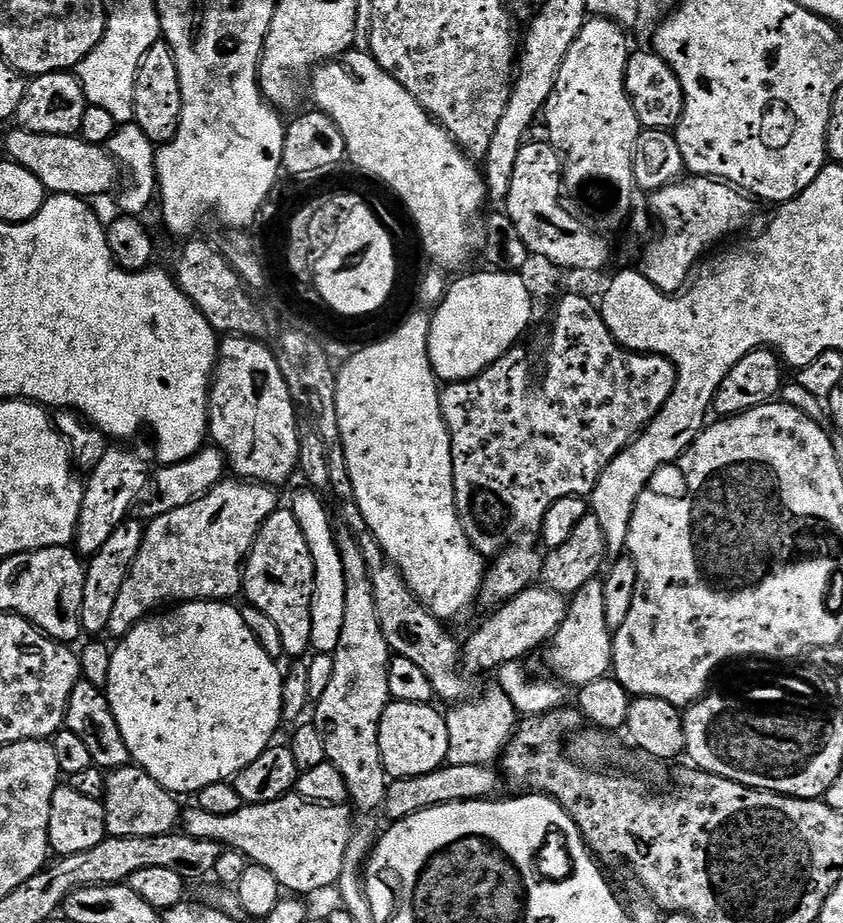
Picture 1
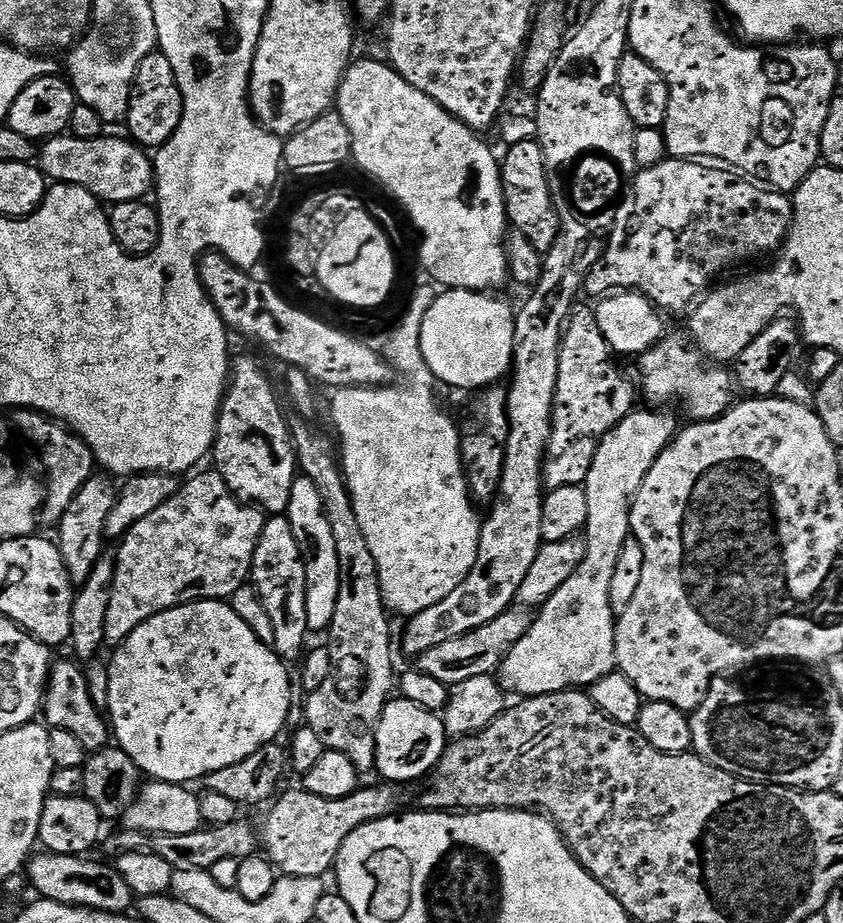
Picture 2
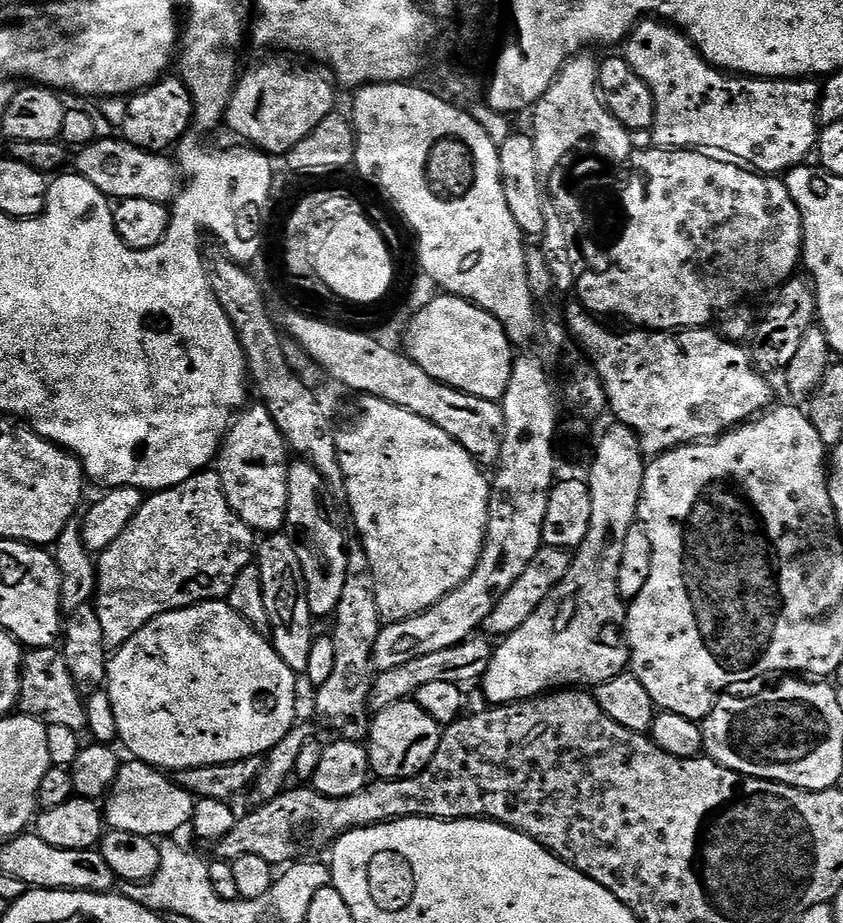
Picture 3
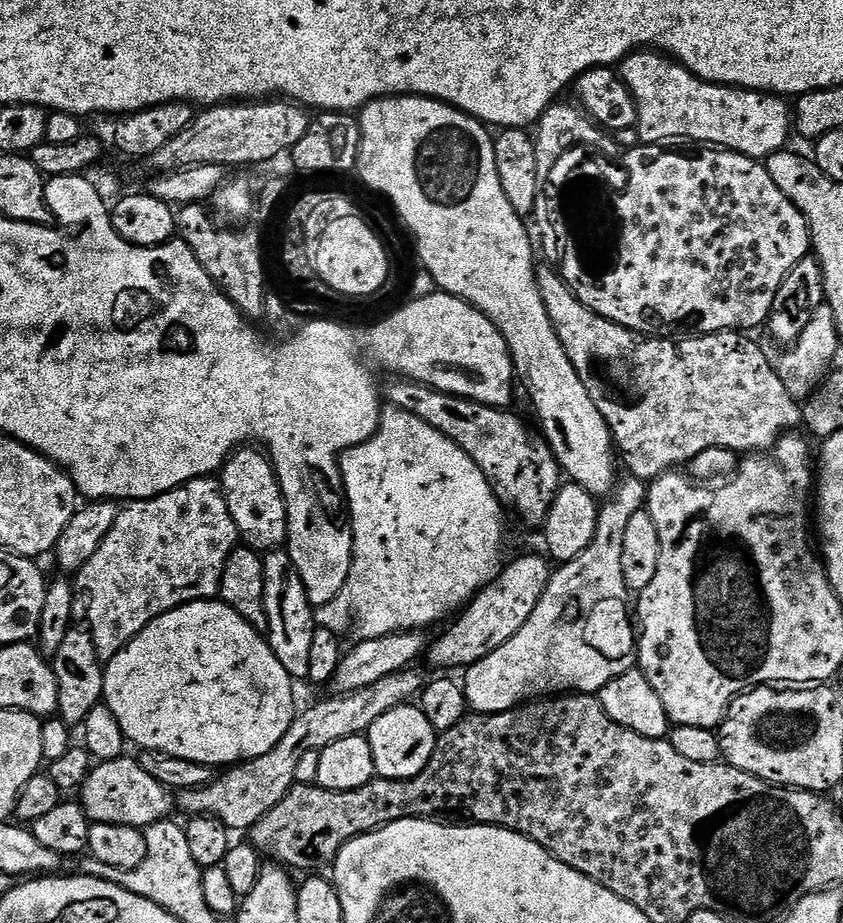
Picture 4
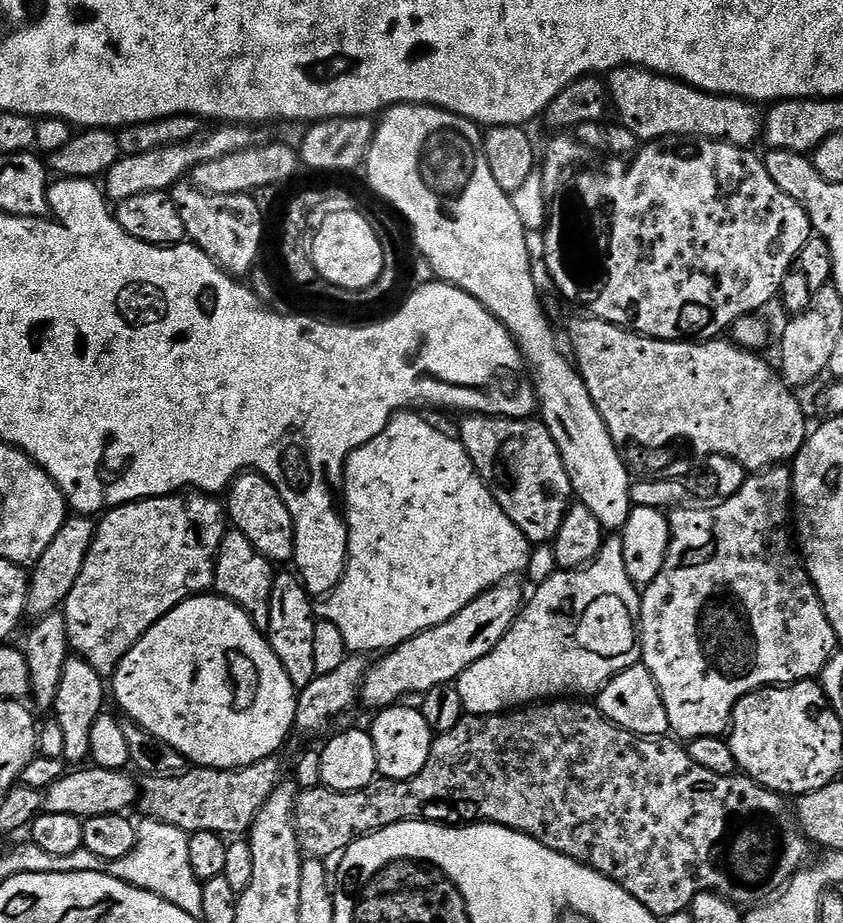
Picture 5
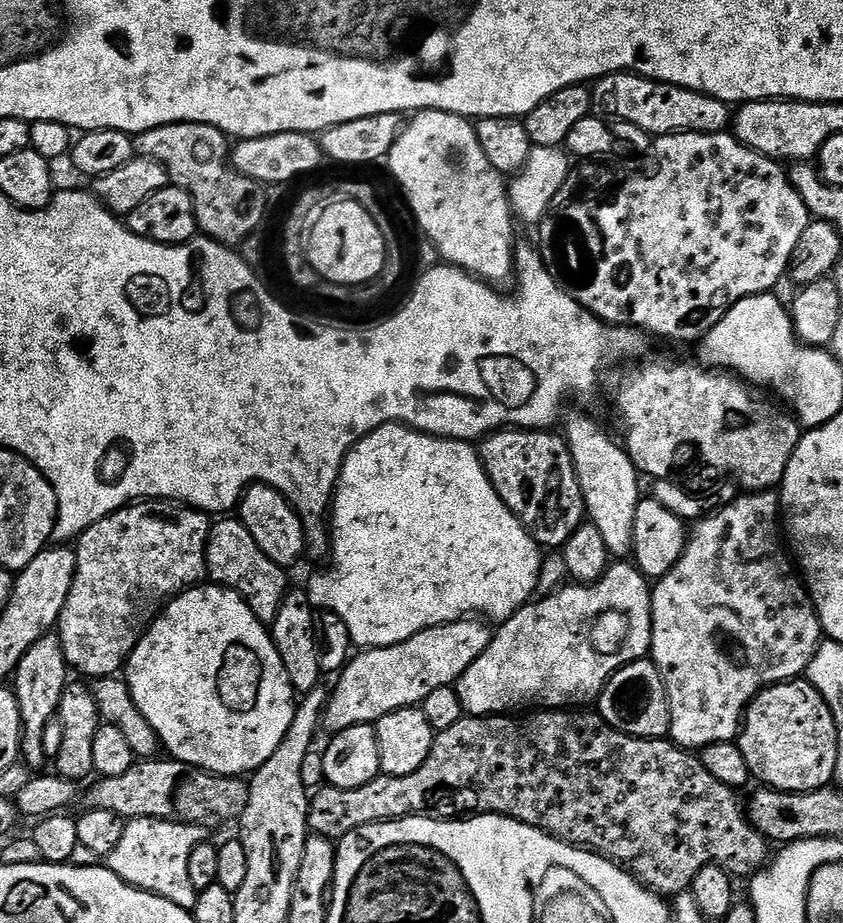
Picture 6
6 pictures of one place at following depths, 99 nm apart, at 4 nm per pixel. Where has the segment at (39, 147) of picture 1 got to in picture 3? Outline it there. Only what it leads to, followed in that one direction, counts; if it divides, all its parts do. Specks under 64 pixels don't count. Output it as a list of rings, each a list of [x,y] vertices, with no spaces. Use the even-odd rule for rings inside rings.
[[[97,138],[79,149],[75,156],[75,171],[78,175],[94,182],[101,194],[116,202],[130,198],[146,198],[146,202],[171,205],[182,188],[182,173],[175,159],[167,160],[167,155],[136,148],[123,138]]]

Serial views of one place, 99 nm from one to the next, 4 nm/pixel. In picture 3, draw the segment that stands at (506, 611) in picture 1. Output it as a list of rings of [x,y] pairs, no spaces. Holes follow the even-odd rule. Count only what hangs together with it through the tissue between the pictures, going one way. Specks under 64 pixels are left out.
[[[469,638],[458,646],[450,646],[446,650],[434,650],[434,654],[426,654],[426,658],[414,658],[414,662],[406,662],[406,666],[394,666],[394,670],[386,670],[375,677],[372,684],[370,708],[373,713],[386,710],[398,702],[415,697],[422,686],[430,682],[454,682],[461,686],[469,686],[481,679],[484,671],[490,666],[494,644],[491,639],[476,640]]]

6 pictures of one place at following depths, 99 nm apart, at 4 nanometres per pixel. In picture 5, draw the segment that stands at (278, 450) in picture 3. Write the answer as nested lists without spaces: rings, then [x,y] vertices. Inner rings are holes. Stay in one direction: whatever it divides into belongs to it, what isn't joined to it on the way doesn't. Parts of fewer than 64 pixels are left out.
[[[245,471],[236,477],[232,482],[232,487],[227,489],[226,516],[231,527],[235,531],[246,534],[250,542],[254,542],[254,550],[262,554],[273,565],[284,566],[293,559],[296,554],[294,546],[294,522],[290,518],[290,510],[286,502],[282,502],[282,494],[271,484],[267,478],[258,472]]]

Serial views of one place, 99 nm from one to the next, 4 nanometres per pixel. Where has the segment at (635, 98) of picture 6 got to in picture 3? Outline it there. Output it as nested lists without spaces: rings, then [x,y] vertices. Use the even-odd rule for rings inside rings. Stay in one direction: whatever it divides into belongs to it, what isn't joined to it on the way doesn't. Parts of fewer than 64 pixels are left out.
[[[659,18],[641,20],[628,33],[623,48],[622,55],[630,62],[630,70],[634,70],[654,94],[654,122],[650,131],[655,147],[711,150],[743,162],[761,174],[787,173],[789,168],[801,167],[807,161],[804,159],[813,155],[818,139],[818,105],[822,91],[815,79],[766,80],[729,74],[707,64],[679,28]]]

